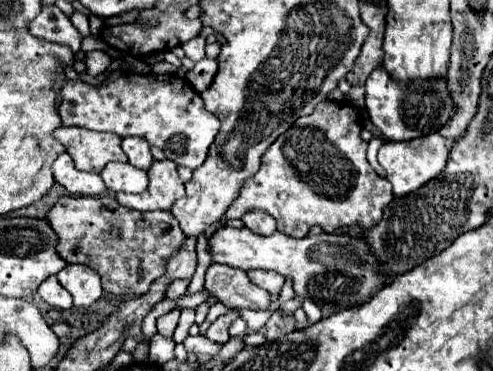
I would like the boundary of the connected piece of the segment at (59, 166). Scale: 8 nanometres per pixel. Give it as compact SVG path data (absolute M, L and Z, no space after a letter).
M61 154L53 162L53 174L55 174L55 182L59 182L71 194L101 196L107 192L101 176L77 170L69 154Z

